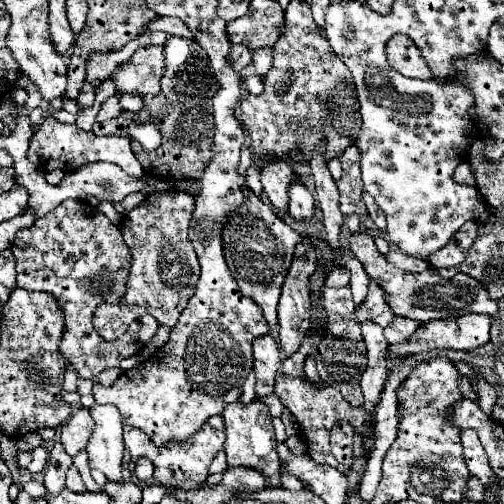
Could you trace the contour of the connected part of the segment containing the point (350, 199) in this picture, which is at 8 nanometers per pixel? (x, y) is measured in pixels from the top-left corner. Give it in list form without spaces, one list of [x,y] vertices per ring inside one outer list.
[[[350,145],[344,155],[340,157],[342,161],[342,179],[338,181],[338,191],[340,191],[340,209],[346,217],[350,215],[366,215],[366,205],[362,201],[362,179],[360,179],[360,151]]]

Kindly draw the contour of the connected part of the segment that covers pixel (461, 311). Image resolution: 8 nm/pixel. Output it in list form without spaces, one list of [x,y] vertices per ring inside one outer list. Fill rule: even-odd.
[[[366,231],[354,233],[350,237],[350,249],[354,251],[356,259],[364,265],[368,277],[374,279],[380,287],[384,287],[384,291],[388,293],[388,303],[390,303],[392,311],[400,317],[428,323],[434,319],[448,319],[452,315],[456,315],[456,317],[462,317],[468,313],[496,315],[496,311],[498,311],[498,301],[488,299],[488,291],[484,291],[484,287],[480,283],[476,283],[476,279],[472,279],[470,275],[456,273],[452,279],[444,279],[430,269],[424,273],[408,273],[408,271],[402,271],[402,269],[390,265],[376,249],[372,235]]]

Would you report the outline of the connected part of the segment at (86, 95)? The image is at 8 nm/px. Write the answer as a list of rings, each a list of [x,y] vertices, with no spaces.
[[[84,83],[84,87],[80,89],[78,103],[80,103],[82,107],[92,107],[92,103],[94,103],[94,87],[92,87],[90,83]]]

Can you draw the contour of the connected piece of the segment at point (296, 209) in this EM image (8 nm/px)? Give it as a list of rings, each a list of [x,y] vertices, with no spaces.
[[[296,179],[292,187],[288,187],[288,213],[298,221],[308,221],[314,217],[314,195],[308,191],[308,187]]]

